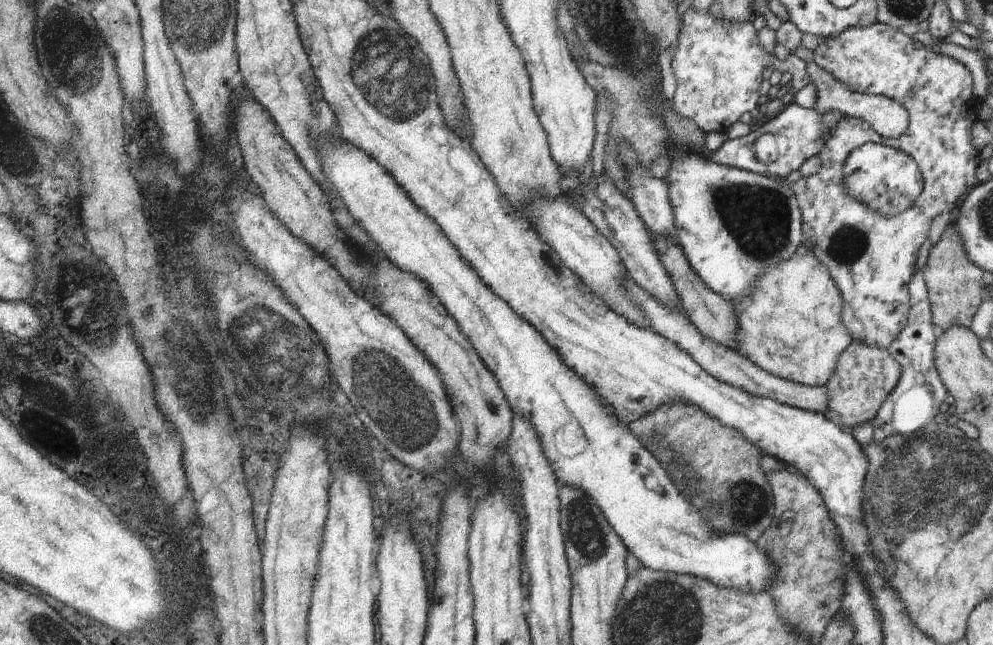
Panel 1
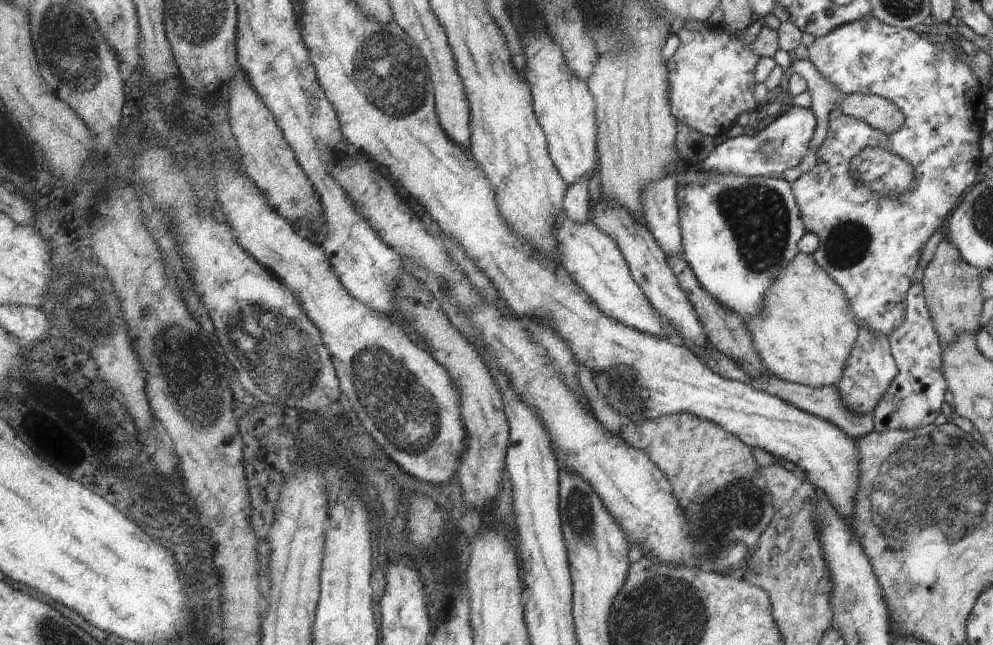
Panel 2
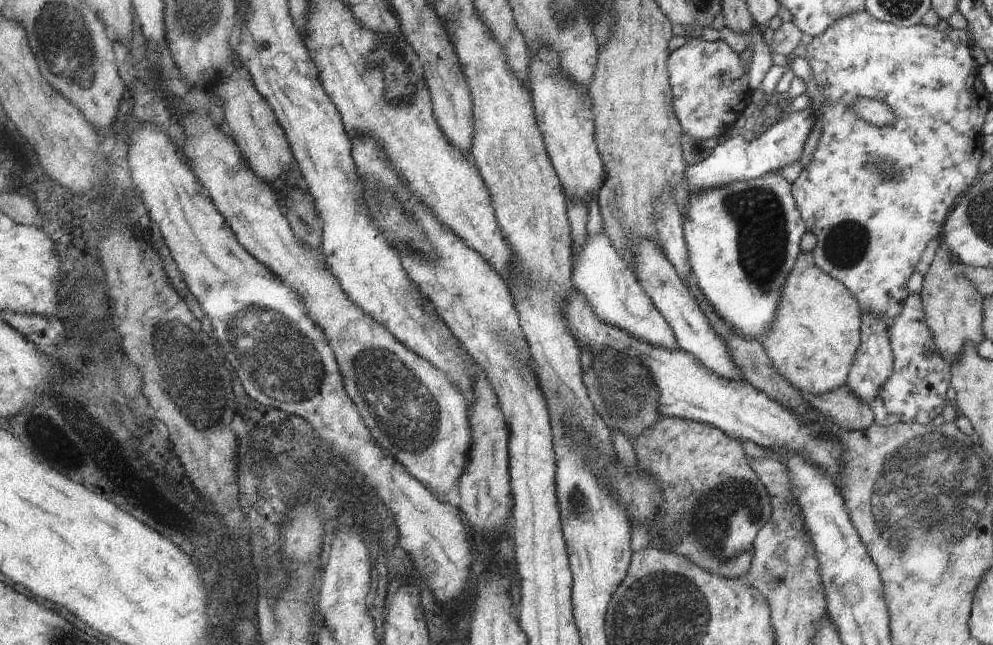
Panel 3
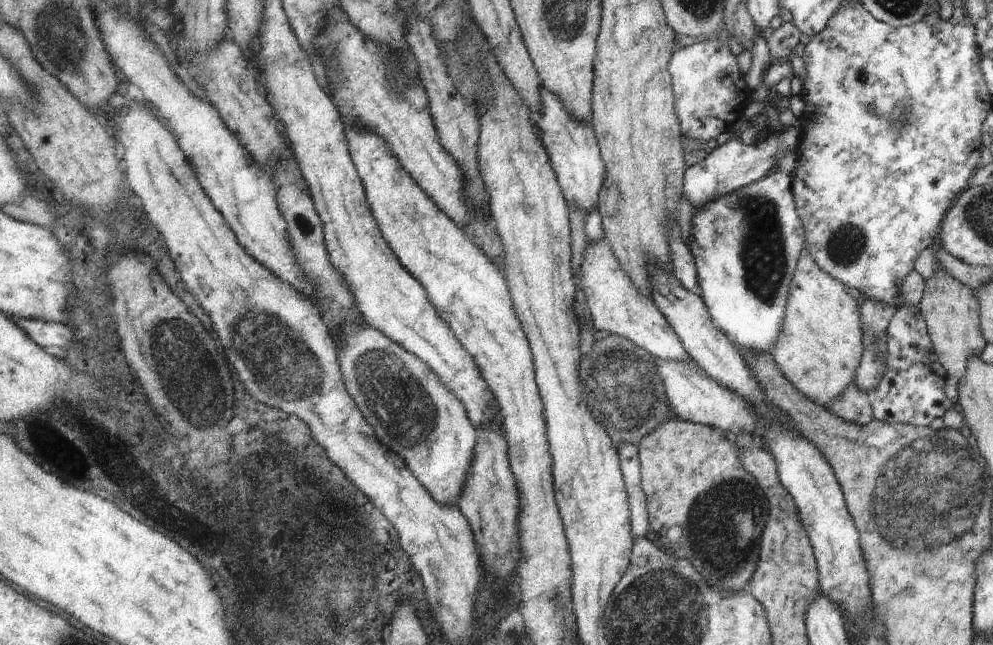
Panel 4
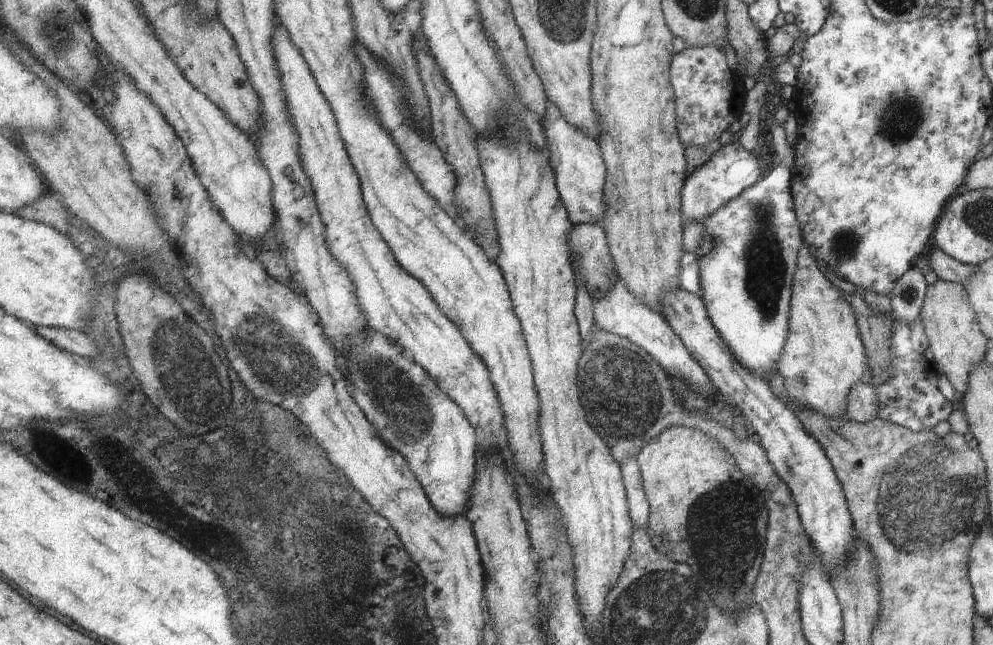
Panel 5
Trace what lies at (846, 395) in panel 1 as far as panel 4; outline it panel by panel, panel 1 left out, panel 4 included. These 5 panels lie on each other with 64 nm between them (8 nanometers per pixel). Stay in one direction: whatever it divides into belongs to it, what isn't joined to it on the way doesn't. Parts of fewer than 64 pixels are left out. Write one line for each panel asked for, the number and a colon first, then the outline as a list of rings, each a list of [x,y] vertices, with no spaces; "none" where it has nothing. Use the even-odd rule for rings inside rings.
2: [[[865,324],[859,326],[857,338],[853,342],[853,352],[845,360],[845,370],[841,374],[841,380],[837,382],[843,404],[853,412],[871,412],[875,402],[885,392],[887,384],[893,380],[895,372],[897,372],[897,366],[895,366],[895,362],[891,358],[889,336],[885,336],[881,332],[877,332],[877,334],[869,332]]]
3: [[[861,310],[861,344],[855,352],[851,370],[847,374],[847,388],[865,404],[871,402],[879,388],[889,380],[891,372],[893,372],[893,352],[887,340],[887,320],[881,320],[879,316],[875,316],[873,312]]]
4: [[[863,296],[863,304],[859,308],[861,330],[863,330],[863,354],[853,380],[853,384],[863,392],[871,392],[881,380],[881,376],[885,374],[885,368],[887,368],[885,366],[887,362],[885,330],[895,312],[897,312],[895,306],[879,304],[877,300]]]

